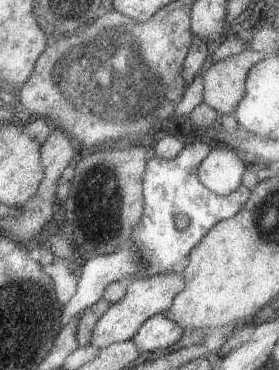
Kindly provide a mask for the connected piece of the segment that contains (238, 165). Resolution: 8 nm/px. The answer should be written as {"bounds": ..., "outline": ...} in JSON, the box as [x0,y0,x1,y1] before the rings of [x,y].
{"bounds":[197,146,249,195],"outline":[[[212,146],[197,167],[197,178],[213,194],[226,195],[241,185],[241,174],[249,164],[229,147]]]}

